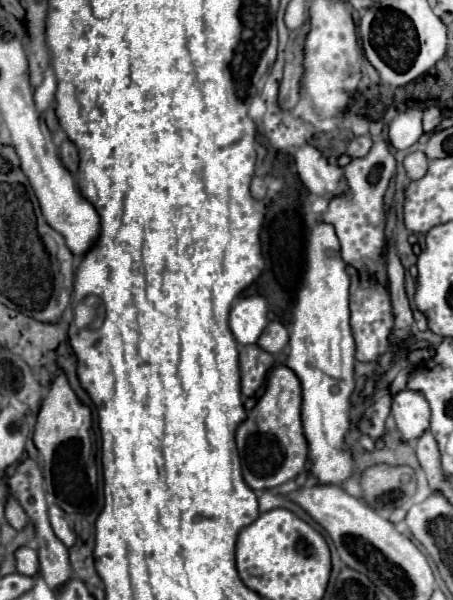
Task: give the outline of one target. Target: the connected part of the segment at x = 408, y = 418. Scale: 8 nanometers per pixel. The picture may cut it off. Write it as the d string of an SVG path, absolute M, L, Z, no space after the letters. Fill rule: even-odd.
M400 390L392 400L392 416L404 440L418 438L430 426L430 406L422 392Z

